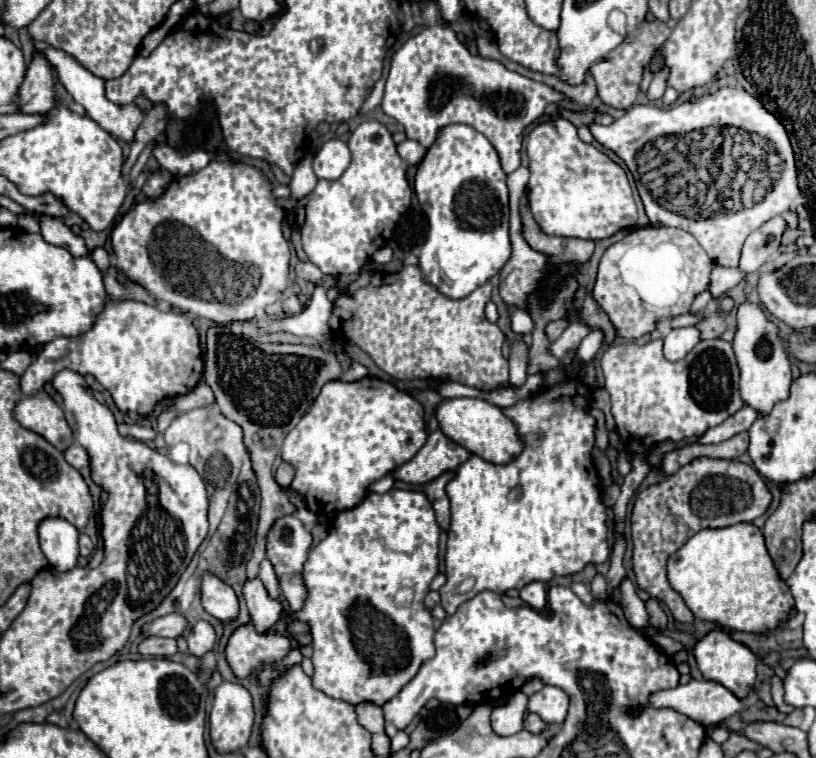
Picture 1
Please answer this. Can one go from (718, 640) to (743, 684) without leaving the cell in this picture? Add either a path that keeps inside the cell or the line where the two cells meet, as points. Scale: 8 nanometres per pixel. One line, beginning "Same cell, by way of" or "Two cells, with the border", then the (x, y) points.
Same cell, by way of (743, 657)

